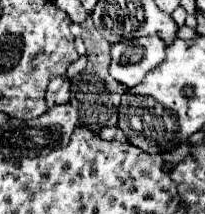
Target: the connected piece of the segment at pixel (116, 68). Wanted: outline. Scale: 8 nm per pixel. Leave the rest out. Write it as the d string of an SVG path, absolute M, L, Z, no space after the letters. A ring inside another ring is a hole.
M139 37L115 43L111 47L109 73L125 87L135 87L155 65L163 63L165 49L167 45L159 37Z

